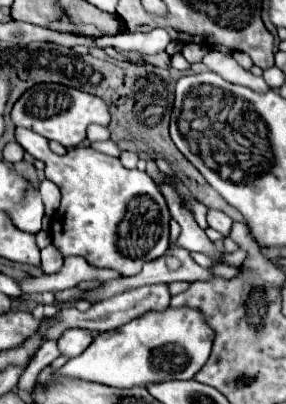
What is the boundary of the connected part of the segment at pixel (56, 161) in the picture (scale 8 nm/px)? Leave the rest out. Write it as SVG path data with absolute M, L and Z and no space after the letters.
M16 128L16 140L28 154L44 162L46 178L58 184L62 192L62 204L50 222L50 236L64 256L84 256L86 260L90 260L90 264L98 268L114 268L122 276L130 276L138 274L138 270L142 270L146 262L166 254L170 246L170 212L156 182L146 172L128 170L120 164L118 158L96 152L88 146L70 148L64 156L58 156L46 146L46 138L26 128Z

